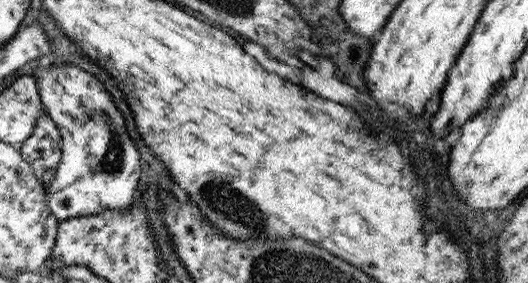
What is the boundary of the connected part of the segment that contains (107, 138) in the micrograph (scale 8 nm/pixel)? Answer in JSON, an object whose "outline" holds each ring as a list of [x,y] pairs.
{"outline":[[[45,60],[41,65],[37,66],[33,76],[38,79],[43,107],[48,109],[46,114],[54,119],[60,131],[59,135],[62,136],[61,161],[59,161],[59,165],[57,165],[57,169],[55,169],[55,175],[53,175],[54,182],[49,185],[49,190],[47,190],[50,210],[58,217],[59,221],[77,216],[93,215],[99,213],[101,210],[115,210],[116,212],[128,210],[134,200],[137,200],[139,197],[137,186],[139,180],[141,180],[141,153],[139,153],[139,148],[135,146],[135,140],[133,140],[133,138],[129,136],[129,132],[127,132],[127,120],[125,120],[125,116],[123,116],[121,110],[119,110],[115,102],[113,102],[113,96],[105,89],[103,82],[99,80],[99,76],[97,76],[97,74],[85,72],[85,70],[81,70],[81,68],[75,66],[67,66],[67,64],[62,64],[62,66],[51,66],[51,64],[47,63]]]}

